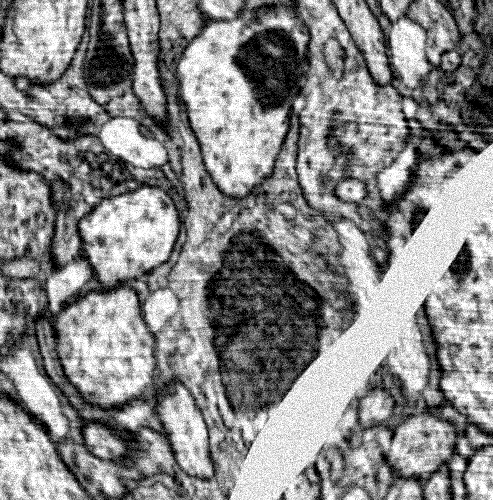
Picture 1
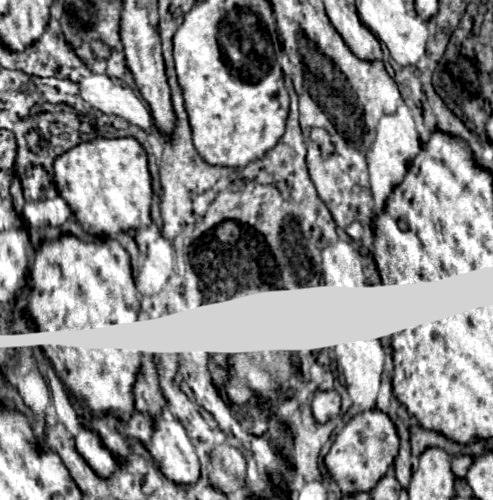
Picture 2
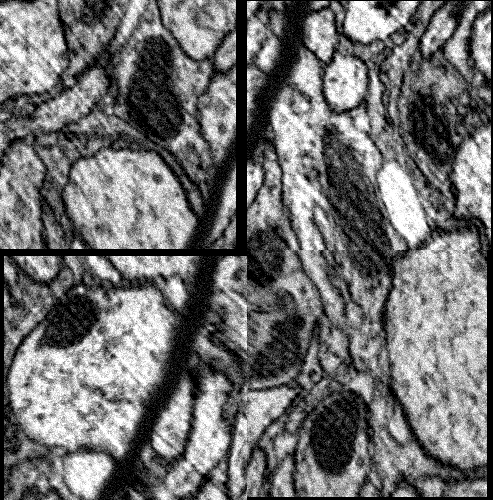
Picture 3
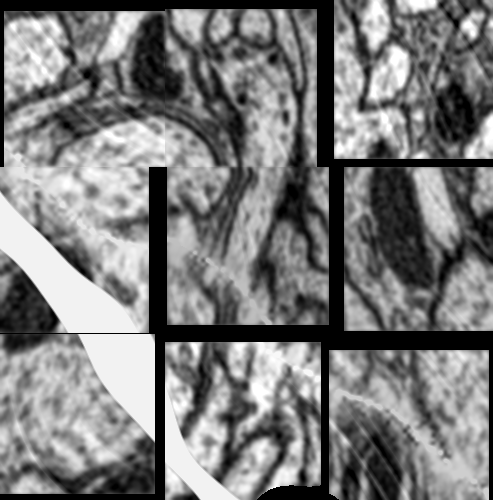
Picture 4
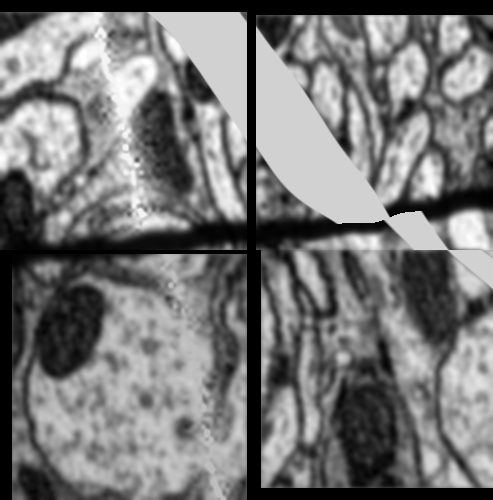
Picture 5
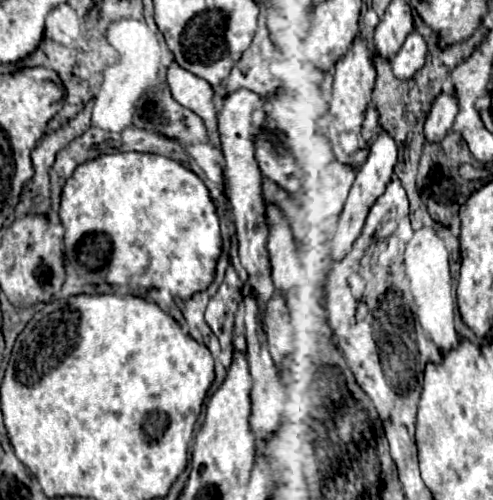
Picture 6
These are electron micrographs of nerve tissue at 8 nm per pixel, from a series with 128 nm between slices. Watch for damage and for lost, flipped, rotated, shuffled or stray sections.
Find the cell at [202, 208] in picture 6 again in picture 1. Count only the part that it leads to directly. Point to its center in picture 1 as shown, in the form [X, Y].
[132, 235]

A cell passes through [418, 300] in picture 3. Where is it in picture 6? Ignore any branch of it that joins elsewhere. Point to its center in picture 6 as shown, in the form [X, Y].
[486, 446]

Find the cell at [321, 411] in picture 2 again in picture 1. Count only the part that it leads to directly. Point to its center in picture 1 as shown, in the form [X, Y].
[376, 407]

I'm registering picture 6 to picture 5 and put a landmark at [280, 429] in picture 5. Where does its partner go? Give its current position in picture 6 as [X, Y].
[255, 447]

